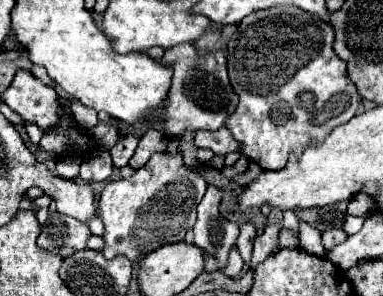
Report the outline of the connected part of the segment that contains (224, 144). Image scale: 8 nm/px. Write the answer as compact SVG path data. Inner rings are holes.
M221 127L217 131L197 131L195 145L211 149L215 155L227 155L231 151L237 151L239 147L239 143L231 137L227 127Z

